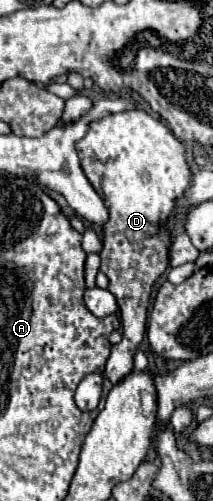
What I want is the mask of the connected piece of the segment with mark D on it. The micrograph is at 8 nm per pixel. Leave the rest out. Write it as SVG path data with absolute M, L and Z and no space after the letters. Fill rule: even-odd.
M138 109L94 121L76 149L86 177L102 195L110 213L108 227L104 227L100 271L110 281L108 291L118 301L124 331L122 341L112 347L104 373L110 381L120 383L128 371L134 371L134 353L144 339L152 287L170 265L170 233L166 223L176 215L172 199L188 189L192 167L184 143L172 135L170 127L162 119Z

